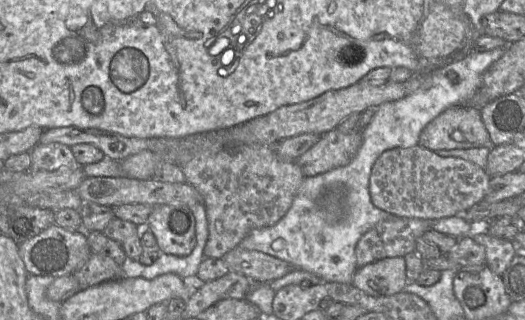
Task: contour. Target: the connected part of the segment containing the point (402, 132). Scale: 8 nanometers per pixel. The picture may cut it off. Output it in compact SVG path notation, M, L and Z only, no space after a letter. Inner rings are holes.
M500 47L484 52L472 51L465 58L431 72L431 86L429 88L377 107L373 120L362 131L362 143L352 161L346 166L332 169L314 177L306 177L287 213L271 227L253 229L238 246L287 261L299 269L317 275L325 282L352 284L357 270L355 249L360 238L377 223L397 217L377 208L371 201L369 179L375 161L387 150L418 145L423 129L448 109L472 105L472 98L482 85L484 73L503 56L506 50L507 47ZM333 186L341 186L345 191L345 214L338 220L326 212L319 203L322 194Z

